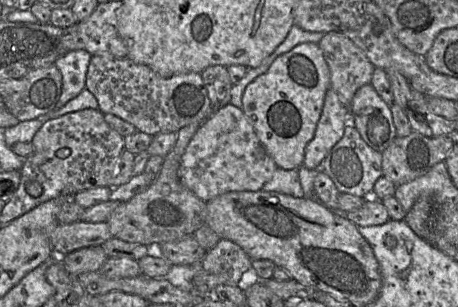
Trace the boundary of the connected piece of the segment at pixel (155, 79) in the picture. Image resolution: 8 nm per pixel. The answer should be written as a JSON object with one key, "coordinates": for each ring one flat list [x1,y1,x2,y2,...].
{"coordinates":[[108,52,91,56,86,88,98,101,98,109,131,123,137,131,154,136,177,133,181,128,203,123,213,112,213,106,200,73,192,72,162,77,146,65,129,58,117,58]]}

